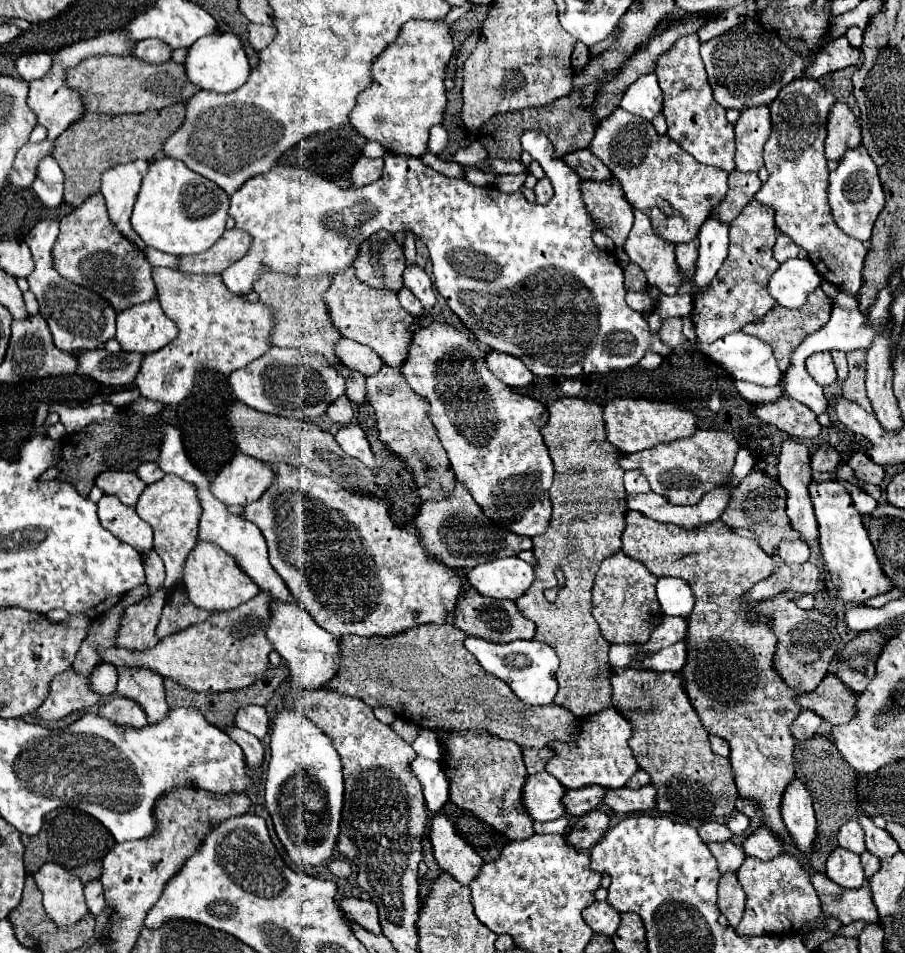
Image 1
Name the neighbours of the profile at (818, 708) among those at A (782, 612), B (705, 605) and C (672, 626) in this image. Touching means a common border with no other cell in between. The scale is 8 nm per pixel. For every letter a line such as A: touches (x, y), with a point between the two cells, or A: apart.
A: touches (815, 688)
B: touches (796, 703)
C: apart

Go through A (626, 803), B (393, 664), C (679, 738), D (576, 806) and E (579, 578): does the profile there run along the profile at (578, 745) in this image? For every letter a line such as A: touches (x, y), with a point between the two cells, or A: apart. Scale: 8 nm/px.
A: touches (616, 787)
B: touches (567, 738)
C: touches (630, 737)
D: touches (588, 785)
E: touches (594, 711)

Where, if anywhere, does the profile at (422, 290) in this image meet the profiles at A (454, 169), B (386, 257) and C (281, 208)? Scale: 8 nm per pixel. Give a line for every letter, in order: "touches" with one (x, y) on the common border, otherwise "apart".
A: apart
B: touches (402, 275)
C: touches (433, 286)

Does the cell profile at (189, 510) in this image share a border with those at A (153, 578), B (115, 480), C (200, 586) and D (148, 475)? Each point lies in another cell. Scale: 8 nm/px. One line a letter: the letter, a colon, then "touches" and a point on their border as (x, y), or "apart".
A: touches (163, 565)
B: touches (139, 495)
C: touches (186, 559)
D: touches (156, 481)

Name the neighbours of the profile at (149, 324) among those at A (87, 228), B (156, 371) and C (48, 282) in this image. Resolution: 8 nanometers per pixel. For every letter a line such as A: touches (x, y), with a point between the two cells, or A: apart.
A: touches (136, 304)
B: touches (169, 319)
C: touches (116, 325)

